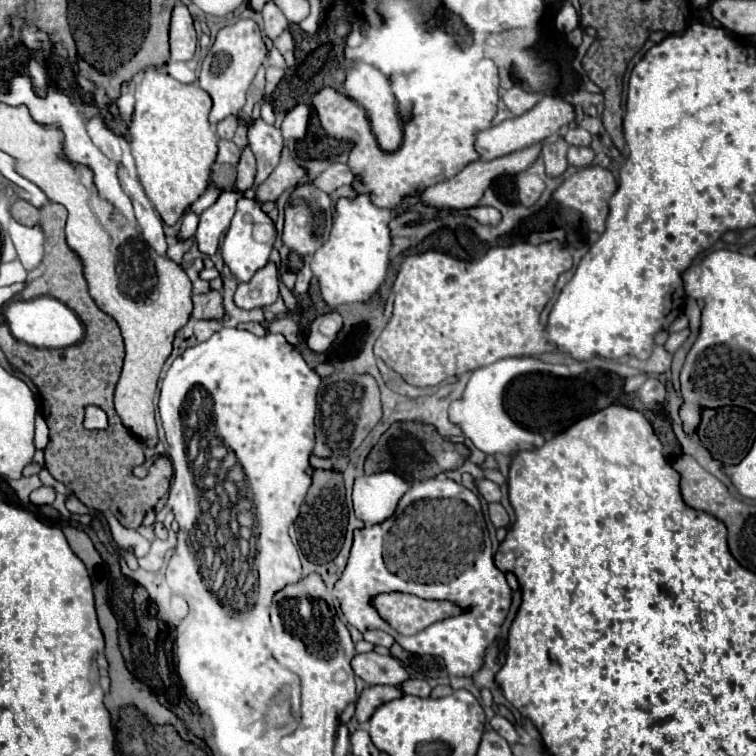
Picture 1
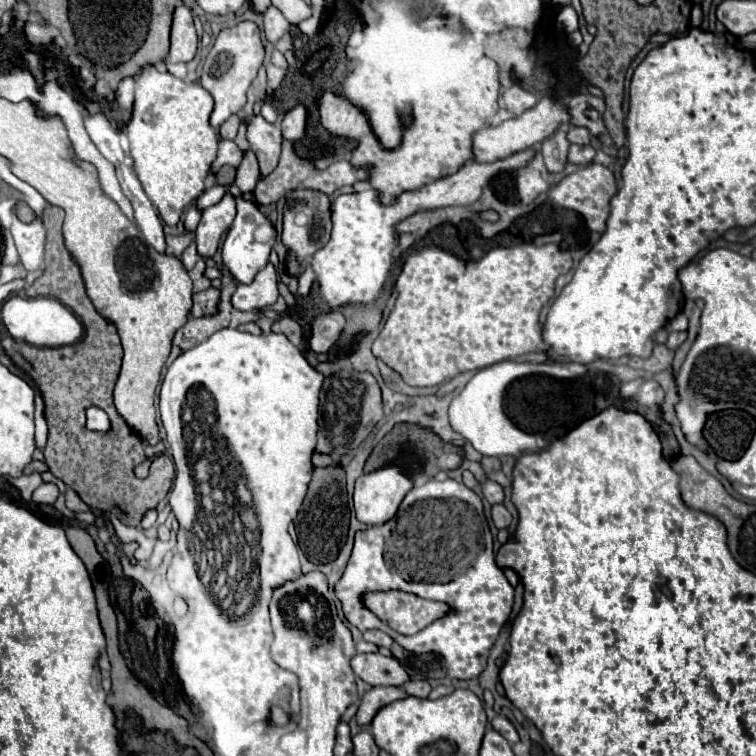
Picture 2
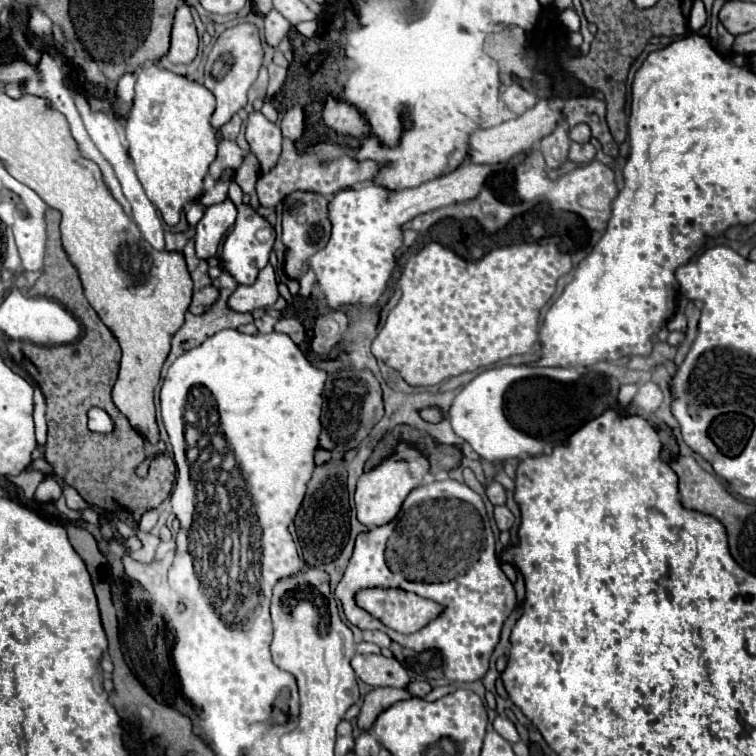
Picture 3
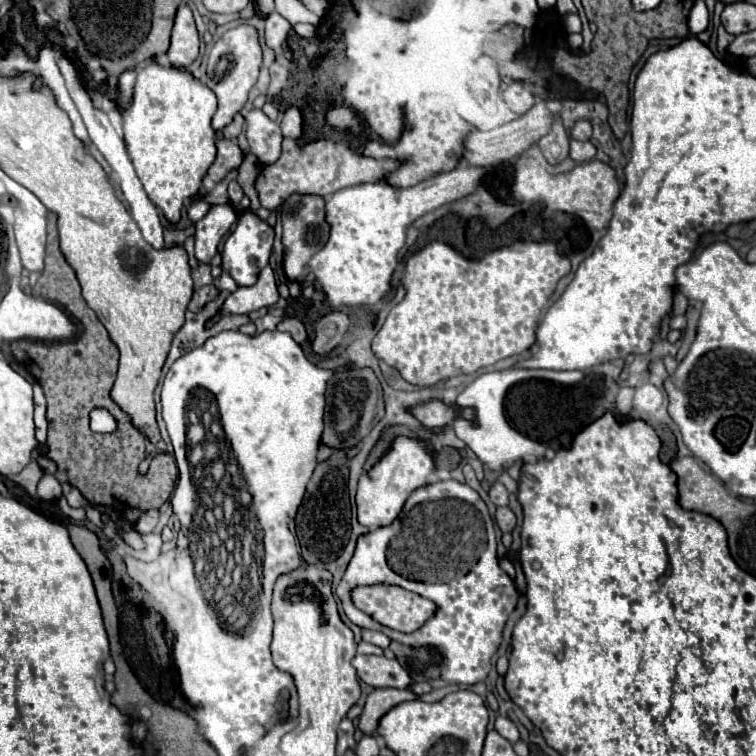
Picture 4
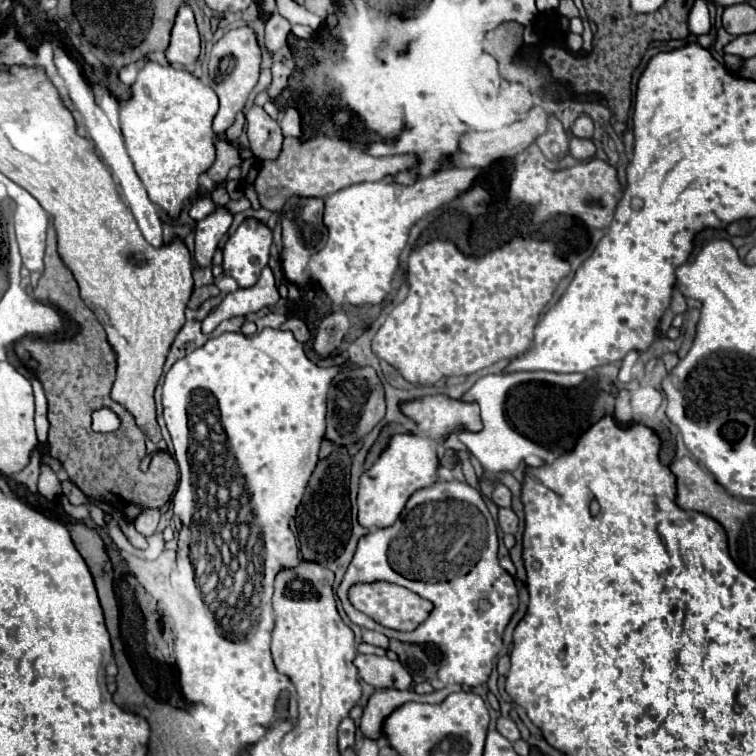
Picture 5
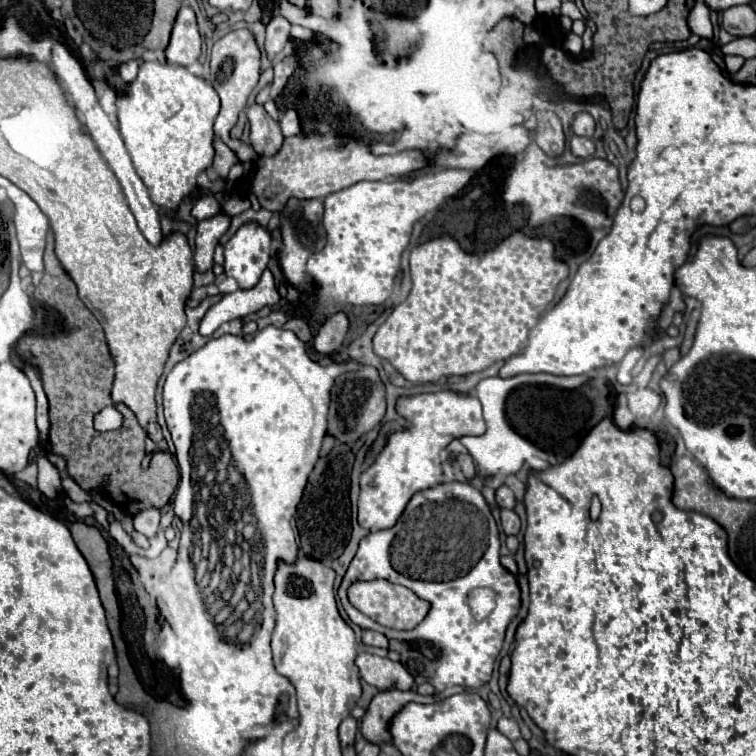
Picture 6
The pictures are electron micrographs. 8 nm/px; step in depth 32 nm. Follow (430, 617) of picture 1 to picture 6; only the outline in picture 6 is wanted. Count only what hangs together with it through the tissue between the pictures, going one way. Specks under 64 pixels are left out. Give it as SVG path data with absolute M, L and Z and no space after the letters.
M388 580L356 582L348 588L348 598L356 610L366 614L374 622L378 622L386 628L394 628L394 630L412 630L414 626L418 626L424 620L424 616L428 614L428 608L430 608L430 604L426 600L418 598L412 590L408 590L406 586L400 586L400 584L392 584Z

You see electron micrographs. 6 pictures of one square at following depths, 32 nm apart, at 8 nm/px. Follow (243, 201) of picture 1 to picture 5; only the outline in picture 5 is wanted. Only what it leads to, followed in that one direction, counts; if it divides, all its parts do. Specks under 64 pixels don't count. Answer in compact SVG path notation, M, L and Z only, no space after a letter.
M246 218L224 244L224 274L232 276L240 288L258 282L262 268L268 264L272 230L256 218Z

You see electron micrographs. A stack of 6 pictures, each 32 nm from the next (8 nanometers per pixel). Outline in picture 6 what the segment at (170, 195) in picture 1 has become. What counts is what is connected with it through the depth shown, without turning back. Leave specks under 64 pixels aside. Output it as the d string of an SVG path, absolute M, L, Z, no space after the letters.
M142 62L138 78L116 98L118 126L138 176L154 204L176 210L196 190L196 178L214 158L214 120L220 112L220 98L210 82L190 74L182 66Z

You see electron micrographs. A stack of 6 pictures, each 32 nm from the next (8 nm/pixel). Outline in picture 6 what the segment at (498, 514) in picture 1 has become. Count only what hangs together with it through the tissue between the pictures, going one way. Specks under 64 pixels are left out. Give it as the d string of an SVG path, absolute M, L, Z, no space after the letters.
M500 510L500 520L502 520L502 528L506 534L518 534L520 532L520 518L514 510Z

